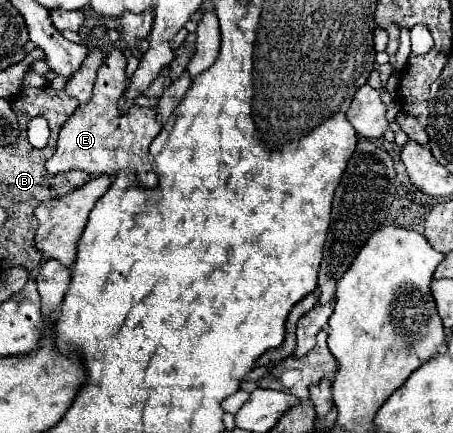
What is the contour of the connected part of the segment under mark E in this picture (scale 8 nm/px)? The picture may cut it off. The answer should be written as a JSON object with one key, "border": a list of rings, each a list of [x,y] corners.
{"border":[[[113,49],[105,63],[97,71],[93,95],[89,103],[77,107],[77,111],[63,123],[59,139],[57,139],[57,151],[51,159],[47,159],[47,171],[51,175],[57,175],[61,171],[69,169],[81,169],[89,173],[91,177],[101,175],[113,175],[125,169],[131,169],[137,177],[137,183],[143,189],[153,189],[157,185],[157,175],[149,165],[149,145],[161,131],[161,125],[153,117],[153,109],[133,105],[125,115],[119,115],[117,101],[125,93],[125,65],[127,59],[119,49]]]}

